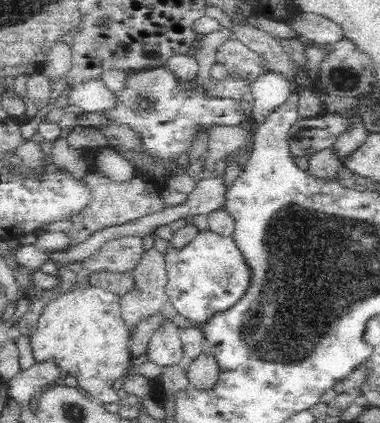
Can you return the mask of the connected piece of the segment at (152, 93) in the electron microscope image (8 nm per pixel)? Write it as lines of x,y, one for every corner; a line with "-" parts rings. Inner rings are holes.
166,66
157,67
147,71
131,72
125,90
117,92
121,104
113,110
105,110
101,114
115,124
127,124
141,139
141,144
150,158
163,158
163,160
177,160
181,153
189,152
191,142
195,140
195,134
204,128
208,134
208,128
214,124
239,125
246,120
245,107
240,106
237,100
232,98
215,98
209,95
205,88
193,84
189,89
179,87
177,78

